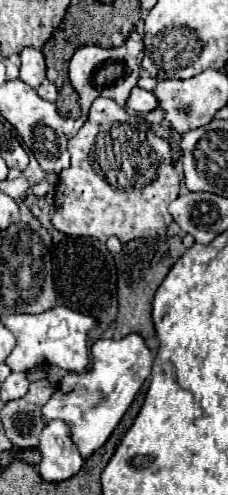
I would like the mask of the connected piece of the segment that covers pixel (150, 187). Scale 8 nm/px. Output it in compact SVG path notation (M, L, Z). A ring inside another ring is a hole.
M98 97L86 123L68 141L68 151L72 155L70 167L60 173L56 185L56 213L52 215L52 225L72 237L94 237L98 241L108 241L108 237L118 237L128 243L138 237L164 235L166 227L172 223L168 213L168 203L178 197L180 179L170 161L170 147L164 139L158 139L150 127L140 119L140 115L128 113L124 107Z

